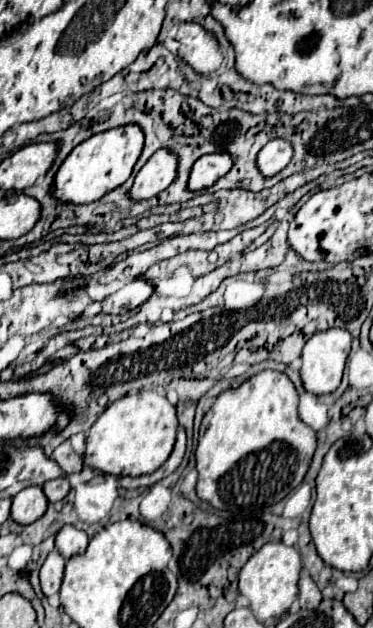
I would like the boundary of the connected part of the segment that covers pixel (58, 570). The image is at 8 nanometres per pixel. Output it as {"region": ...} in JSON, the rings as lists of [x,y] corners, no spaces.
{"region":[[[52,551],[46,557],[46,561],[40,569],[40,585],[42,585],[42,593],[46,597],[56,595],[60,591],[62,577],[64,577],[64,565],[66,565],[66,559],[58,551]]]}

